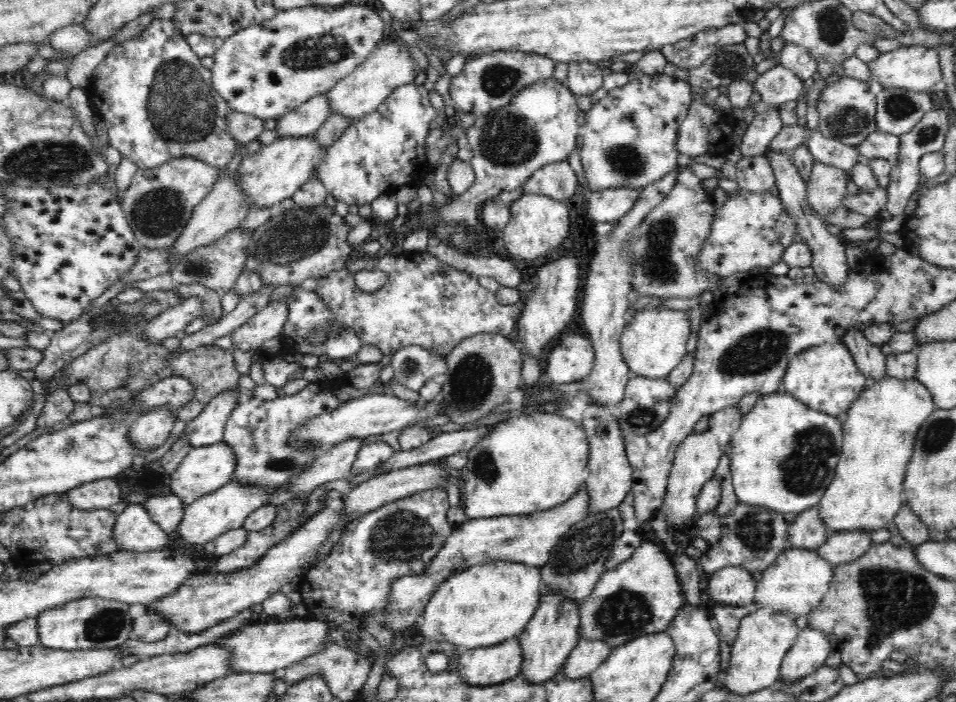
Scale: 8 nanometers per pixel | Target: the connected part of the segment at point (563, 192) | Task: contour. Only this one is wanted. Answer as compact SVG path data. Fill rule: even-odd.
M567 160L544 165L536 170L521 186L526 194L541 194L554 200L566 200L574 196L578 188L576 173Z

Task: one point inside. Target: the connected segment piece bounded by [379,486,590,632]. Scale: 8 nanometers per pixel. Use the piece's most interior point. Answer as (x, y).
(528, 539)

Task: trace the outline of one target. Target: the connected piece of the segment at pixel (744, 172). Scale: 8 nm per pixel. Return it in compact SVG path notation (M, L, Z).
M767 155L743 156L735 167L735 178L741 189L760 193L776 186L776 177Z

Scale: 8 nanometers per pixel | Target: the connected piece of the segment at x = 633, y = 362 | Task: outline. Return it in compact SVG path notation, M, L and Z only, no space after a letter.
M662 305L639 310L633 308L621 335L621 352L630 372L642 378L660 380L667 378L680 365L687 356L686 346L691 334L688 311L668 309Z

